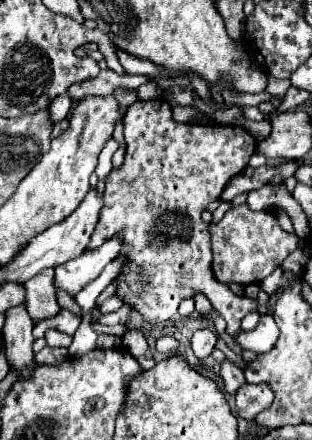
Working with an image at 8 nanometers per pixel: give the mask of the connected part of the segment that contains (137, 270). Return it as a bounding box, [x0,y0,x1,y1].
[87,98,257,336]

